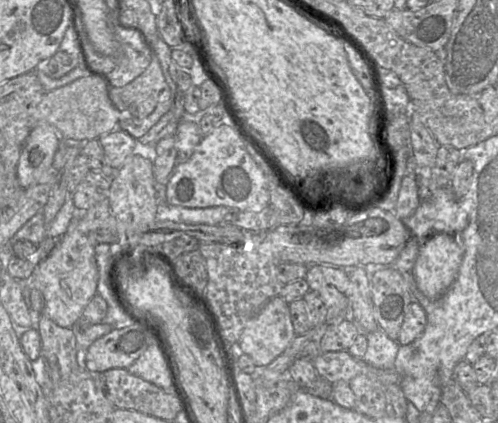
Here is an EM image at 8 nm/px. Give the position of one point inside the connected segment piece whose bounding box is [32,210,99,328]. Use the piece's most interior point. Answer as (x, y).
(68, 278)

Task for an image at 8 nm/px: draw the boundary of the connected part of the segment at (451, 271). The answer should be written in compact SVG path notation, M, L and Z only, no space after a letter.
M434 234L423 240L414 265L417 288L429 299L438 299L454 283L463 260L464 246L456 235Z

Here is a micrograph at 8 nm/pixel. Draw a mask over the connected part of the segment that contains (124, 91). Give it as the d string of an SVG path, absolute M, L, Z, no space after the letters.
M153 55L148 67L133 82L122 87L109 87L109 98L119 113L119 129L138 140L172 107L173 95L163 76L158 59Z

